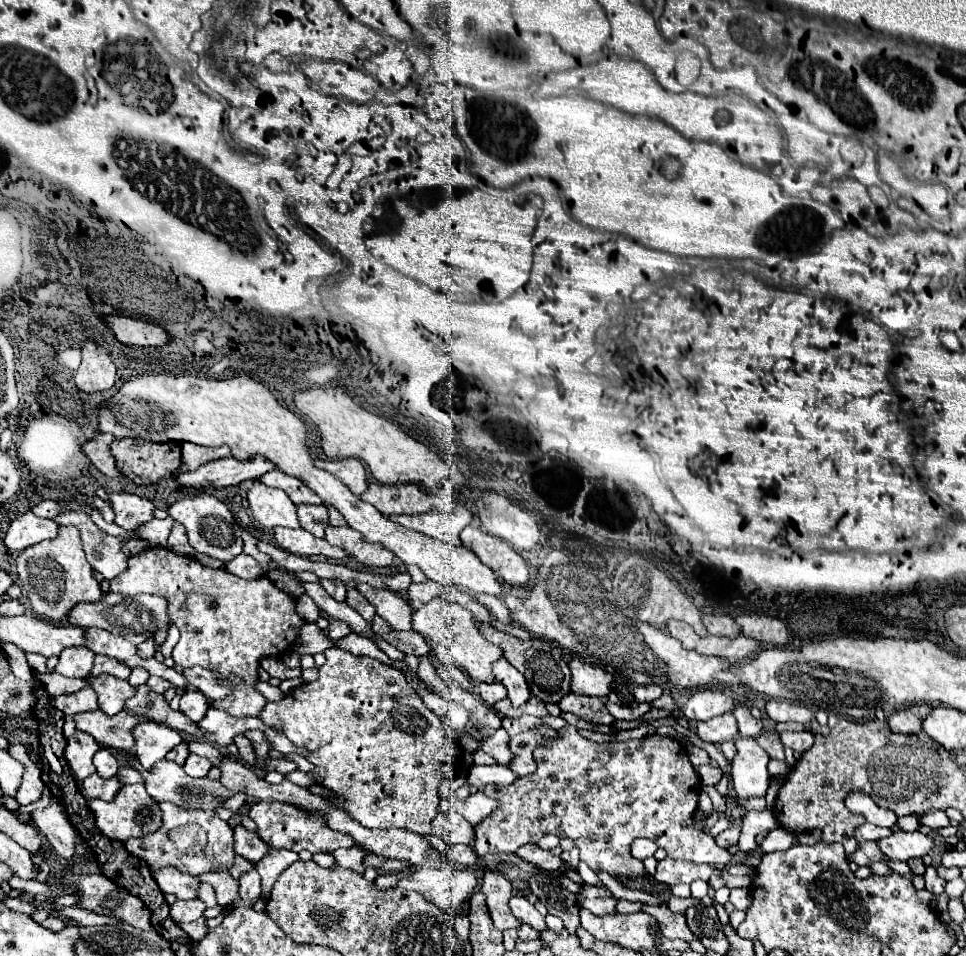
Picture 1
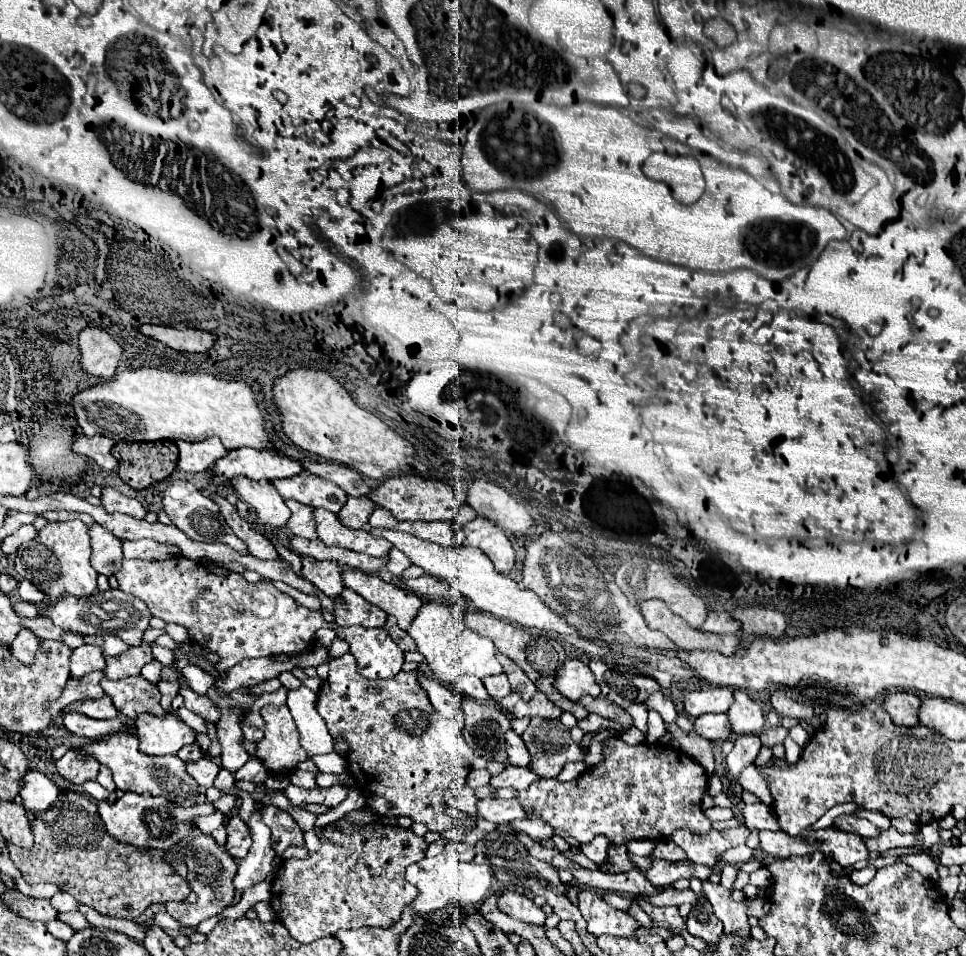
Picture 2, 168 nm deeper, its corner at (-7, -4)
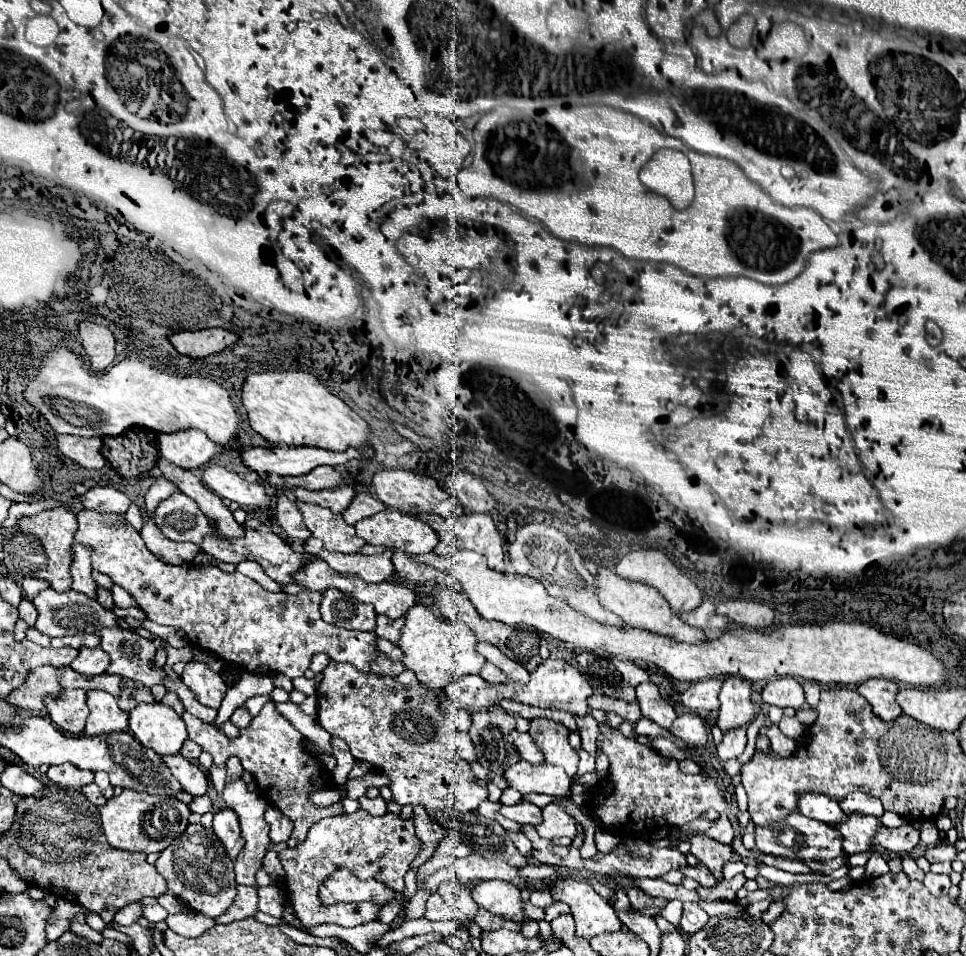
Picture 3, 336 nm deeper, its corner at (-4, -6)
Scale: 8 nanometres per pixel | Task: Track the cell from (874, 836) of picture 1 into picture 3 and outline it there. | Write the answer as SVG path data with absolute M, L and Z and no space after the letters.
M812 789L802 793L802 797L798 797L798 807L806 817L818 819L828 825L834 825L838 821L846 821L846 813L838 807L836 801L832 801L824 793L818 793Z

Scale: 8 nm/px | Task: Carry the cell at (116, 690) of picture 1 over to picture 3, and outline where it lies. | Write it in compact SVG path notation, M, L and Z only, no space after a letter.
M44 665L38 669L30 669L30 673L26 675L26 681L14 689L14 693L10 693L6 697L6 701L10 701L10 705L30 711L30 713L44 713L46 715L46 707L42 703L44 695L56 695L60 691L60 683L56 677L58 669Z

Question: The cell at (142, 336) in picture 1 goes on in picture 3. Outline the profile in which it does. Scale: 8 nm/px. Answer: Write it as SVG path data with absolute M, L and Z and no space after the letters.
M200 329L200 331L180 331L170 337L174 349L188 357L208 357L220 353L234 345L240 337L226 329Z

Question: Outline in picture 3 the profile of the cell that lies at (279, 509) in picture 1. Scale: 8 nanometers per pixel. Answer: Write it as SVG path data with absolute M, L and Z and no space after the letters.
M208 465L200 473L202 483L214 491L220 499L236 501L238 505L252 505L252 507L268 507L268 495L264 487L248 477L238 475L222 465Z

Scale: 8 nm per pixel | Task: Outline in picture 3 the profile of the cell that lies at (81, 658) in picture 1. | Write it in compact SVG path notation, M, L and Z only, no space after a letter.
M82 647L70 667L82 675L102 675L110 665L110 657L100 647Z

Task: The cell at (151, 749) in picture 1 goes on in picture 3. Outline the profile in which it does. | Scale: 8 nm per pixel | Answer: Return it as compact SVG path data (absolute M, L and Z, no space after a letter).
M142 703L134 707L130 711L128 731L158 755L178 755L182 743L188 739L184 721L164 703Z

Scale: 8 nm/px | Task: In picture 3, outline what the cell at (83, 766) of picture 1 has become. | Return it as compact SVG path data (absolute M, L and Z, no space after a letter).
M70 763L50 767L46 775L48 775L48 779L52 779L58 785L66 785L66 787L74 787L74 789L80 789L82 785L88 785L94 781L92 771L82 771Z

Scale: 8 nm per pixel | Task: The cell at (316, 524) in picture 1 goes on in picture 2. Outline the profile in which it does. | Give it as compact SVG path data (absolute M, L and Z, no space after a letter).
M287 501L287 507L291 509L291 519L287 527L293 531L293 535L305 537L305 539L317 539L315 523L313 523L313 507L303 505L299 501Z

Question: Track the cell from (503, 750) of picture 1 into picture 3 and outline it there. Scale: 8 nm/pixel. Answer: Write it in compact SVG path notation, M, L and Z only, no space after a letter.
M514 731L514 733L512 733L512 739L514 739L514 745L518 747L522 759L526 759L526 761L530 761L530 763L544 763L542 751L538 749L538 745L534 745L534 739L530 737L530 733Z

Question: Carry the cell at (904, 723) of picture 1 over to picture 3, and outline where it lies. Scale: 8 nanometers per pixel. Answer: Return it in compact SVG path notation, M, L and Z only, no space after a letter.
M864 681L862 685L856 685L856 691L872 705L872 711L880 719L892 721L902 715L902 709L896 703L898 685L894 681Z

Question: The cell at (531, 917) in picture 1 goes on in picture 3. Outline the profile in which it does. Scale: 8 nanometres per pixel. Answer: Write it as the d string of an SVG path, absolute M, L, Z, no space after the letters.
M490 879L490 881L480 881L472 889L472 899L486 911L500 915L500 917L510 917L518 923L524 923L528 917L522 911L522 897L520 891L514 883Z

